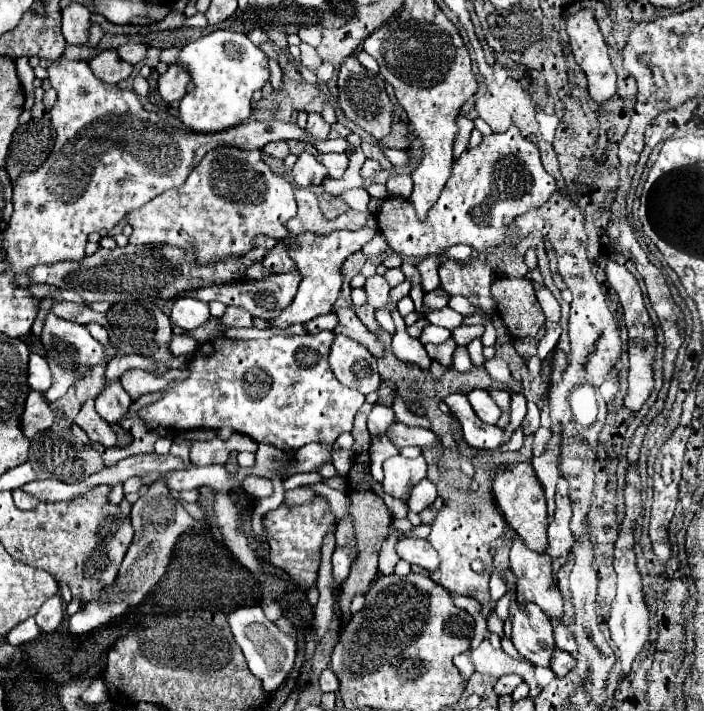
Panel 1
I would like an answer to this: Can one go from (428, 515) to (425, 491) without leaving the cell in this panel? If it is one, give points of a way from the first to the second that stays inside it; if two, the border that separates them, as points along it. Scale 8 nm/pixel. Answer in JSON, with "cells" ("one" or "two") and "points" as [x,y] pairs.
{"cells":"two","points":[[420,514],[427,507],[430,507],[435,502],[435,499],[438,496]]}

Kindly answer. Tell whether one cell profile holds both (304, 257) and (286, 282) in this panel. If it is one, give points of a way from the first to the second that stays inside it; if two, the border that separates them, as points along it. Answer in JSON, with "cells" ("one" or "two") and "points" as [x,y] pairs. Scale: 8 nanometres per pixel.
{"cells":"two","points":[[270,322],[270,320],[276,319],[284,311],[284,308],[287,308],[293,302],[293,299],[297,294],[302,279],[300,271],[298,270]]}

